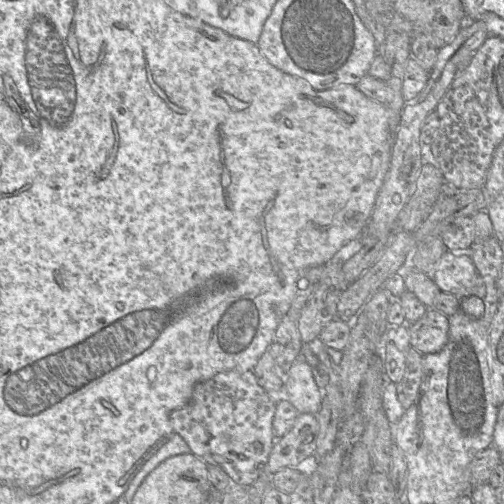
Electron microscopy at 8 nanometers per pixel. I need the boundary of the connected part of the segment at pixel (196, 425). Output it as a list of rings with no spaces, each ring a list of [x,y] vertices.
[[[229,370],[197,383],[190,400],[171,413],[170,421],[173,433],[184,439],[192,454],[207,465],[221,467],[233,483],[249,487],[262,474],[276,441],[273,432],[275,410],[276,399],[259,385],[253,371]]]

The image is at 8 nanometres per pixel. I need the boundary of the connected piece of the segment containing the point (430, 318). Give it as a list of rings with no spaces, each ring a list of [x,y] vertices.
[[[427,308],[418,321],[408,325],[410,346],[422,355],[439,352],[448,340],[448,319],[436,308]]]

